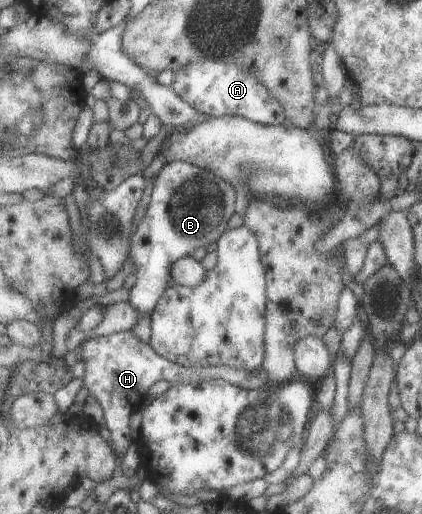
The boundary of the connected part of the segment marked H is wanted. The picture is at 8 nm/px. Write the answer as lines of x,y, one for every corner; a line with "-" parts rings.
129,330
106,336
90,337
77,348
77,354
84,363
82,386
88,389
88,395
94,397
94,401
100,405
100,409
103,411
103,424
109,431
109,446
114,453
114,461
116,461
112,475
114,477
121,475
122,459
130,445
128,416
134,403
138,403
141,396
145,395
156,381
167,381
169,384
190,384
206,383
222,377
228,383
237,384
239,381
247,379
248,373
250,373
246,369
230,369
230,367
216,367
216,365
212,365
212,367
184,367
178,363
170,363
168,359
154,353
149,345
138,341

